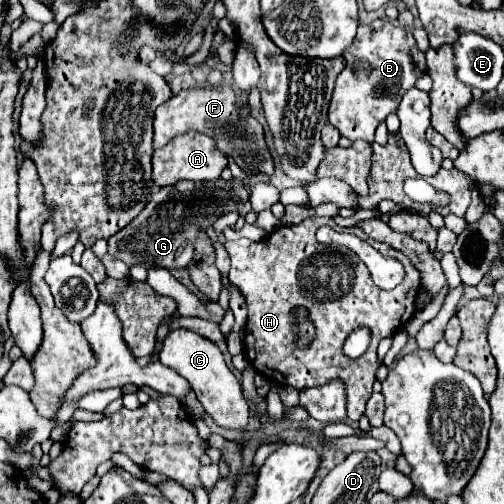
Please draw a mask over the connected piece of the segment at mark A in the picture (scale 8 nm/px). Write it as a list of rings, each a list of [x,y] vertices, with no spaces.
[[[185,134],[179,148],[161,148],[153,152],[153,182],[155,186],[167,186],[181,178],[185,180],[215,180],[227,166],[227,158],[215,146],[213,138],[207,134]]]

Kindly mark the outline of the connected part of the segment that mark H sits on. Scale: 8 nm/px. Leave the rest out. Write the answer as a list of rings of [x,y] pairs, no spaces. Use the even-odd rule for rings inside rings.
[[[313,216],[297,226],[279,226],[259,242],[249,238],[225,242],[231,256],[229,280],[241,288],[247,302],[249,314],[245,324],[245,356],[251,366],[279,386],[293,386],[297,390],[319,386],[333,378],[343,380],[347,384],[349,420],[357,422],[365,412],[375,372],[379,368],[377,344],[381,338],[391,336],[399,326],[407,324],[415,314],[415,296],[421,286],[421,274],[401,250],[393,250],[383,242],[387,256],[405,262],[407,276],[393,290],[377,288],[365,262],[361,262],[355,252],[325,246],[315,240],[319,226],[333,226],[333,222],[327,220],[329,218]],[[295,306],[305,306],[317,326],[315,342],[305,348],[293,346],[291,310]],[[357,324],[367,324],[373,330],[373,340],[361,358],[351,360],[341,352],[341,346]]]

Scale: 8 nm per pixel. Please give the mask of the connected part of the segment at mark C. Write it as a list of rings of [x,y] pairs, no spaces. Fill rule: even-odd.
[[[183,328],[171,330],[163,342],[161,364],[173,368],[177,374],[181,374],[183,378],[189,380],[193,392],[197,394],[197,400],[203,404],[205,412],[217,422],[217,426],[239,428],[239,430],[243,430],[247,426],[249,404],[243,398],[239,380],[225,364],[225,358],[215,342],[211,342],[191,330],[183,330]]]

